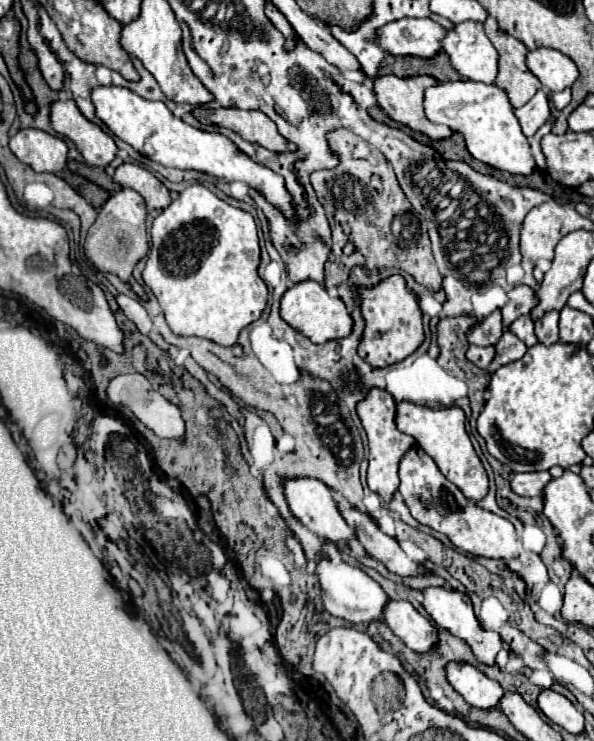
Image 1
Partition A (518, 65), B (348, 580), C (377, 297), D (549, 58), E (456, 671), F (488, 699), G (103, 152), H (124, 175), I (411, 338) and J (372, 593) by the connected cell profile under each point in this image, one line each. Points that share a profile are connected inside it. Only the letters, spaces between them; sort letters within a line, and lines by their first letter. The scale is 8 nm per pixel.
A
B J
C I
D
E F
G
H

